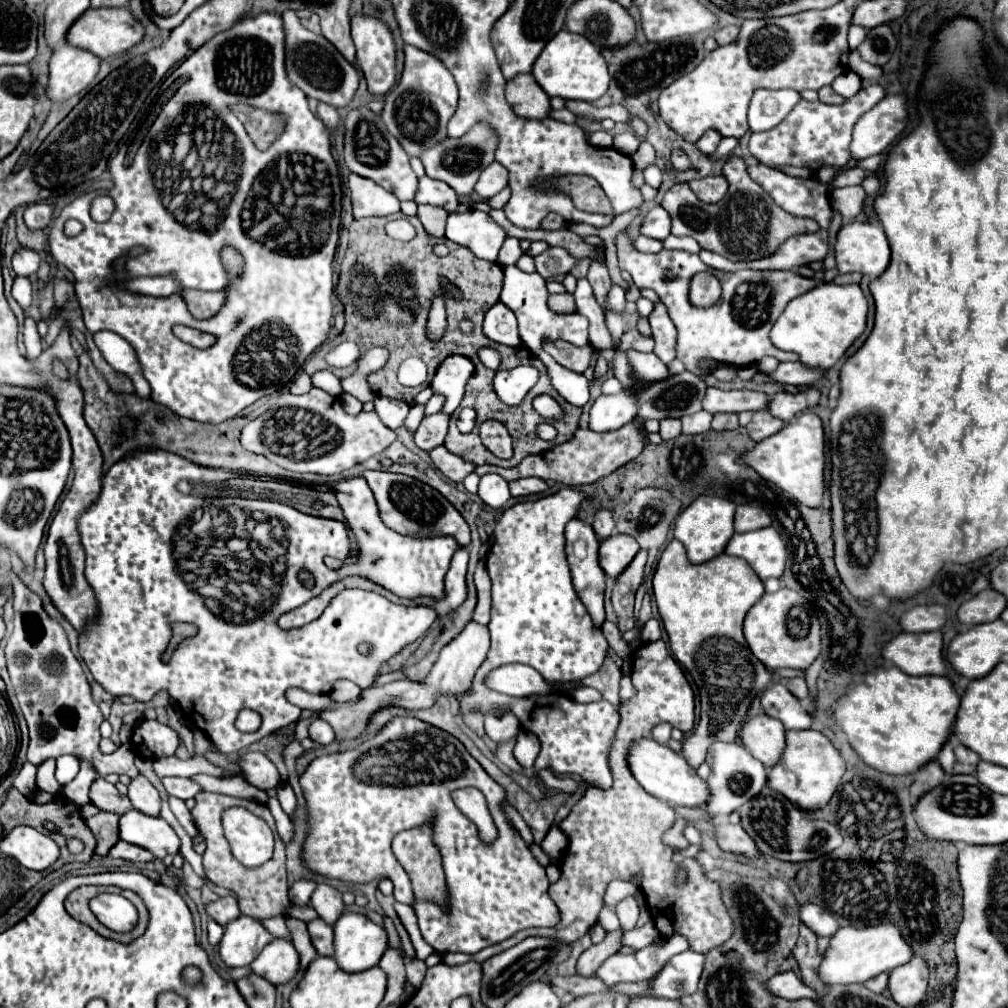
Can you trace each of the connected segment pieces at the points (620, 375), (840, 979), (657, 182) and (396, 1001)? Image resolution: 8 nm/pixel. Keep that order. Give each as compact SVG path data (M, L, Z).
M615 349L615 359L613 359L613 373L615 377L627 385L629 383L629 365L627 365L627 355L619 349Z
M875 925L865 929L843 927L831 937L817 973L825 985L865 983L883 971L893 971L895 967L907 963L909 959L911 959L911 947L903 941L895 925Z
M649 165L649 167L643 169L643 173L645 173L645 183L655 187L655 189L659 189L661 185L661 171L659 171L659 167L657 165Z
M395 949L385 951L385 955L379 961L379 967L387 975L387 993L383 997L383 1005L403 1005L403 983L405 983L405 965L403 965L403 955L397 953Z

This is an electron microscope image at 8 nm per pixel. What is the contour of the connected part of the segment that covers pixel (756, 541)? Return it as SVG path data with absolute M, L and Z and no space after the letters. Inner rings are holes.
M773 527L757 529L751 533L735 533L727 543L725 553L745 559L761 581L781 577L787 561L783 539Z

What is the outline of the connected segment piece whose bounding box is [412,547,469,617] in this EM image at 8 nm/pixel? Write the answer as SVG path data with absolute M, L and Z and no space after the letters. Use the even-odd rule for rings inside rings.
M459 547L453 555L451 567L445 575L445 596L442 599L434 600L431 597L418 597L412 604L426 605L433 607L438 617L443 617L459 607L463 603L463 597L467 597L467 587L465 587L465 573L467 573L467 561L469 561L469 547Z

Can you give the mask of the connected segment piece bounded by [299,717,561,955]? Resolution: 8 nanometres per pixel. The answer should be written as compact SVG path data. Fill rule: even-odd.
M393 717L387 725L379 729L375 737L363 741L363 745L339 753L313 759L299 777L303 797L307 801L309 831L301 849L301 863L307 871L327 879L341 879L353 885L365 885L383 877L391 879L395 901L413 907L419 919L423 939L441 955L449 951L473 955L489 945L513 937L521 929L555 927L561 921L561 913L547 893L549 879L545 875L545 869L537 863L537 859L531 855L525 841L521 839L519 831L507 821L507 817L501 811L501 801L505 799L503 787L499 787L499 783L495 783L483 771L483 767L467 753L459 739L417 717ZM463 787L475 787L485 795L489 813L497 827L495 841L485 843L479 837L475 823L471 823L455 807L451 793ZM429 817L433 819L435 843L439 845L443 857L443 871L447 881L447 907L441 907L435 901L417 901L409 875L391 851L391 841L399 831L421 825Z

